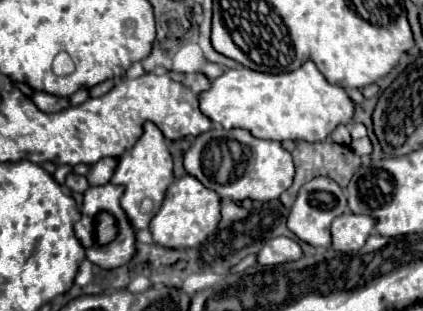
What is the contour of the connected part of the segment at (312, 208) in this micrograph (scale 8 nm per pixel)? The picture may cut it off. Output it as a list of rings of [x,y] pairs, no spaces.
[[[317,176],[303,184],[303,188],[297,194],[297,200],[287,216],[287,228],[303,242],[311,246],[331,246],[331,234],[329,226],[333,218],[341,216],[347,212],[347,196],[339,184],[335,184],[327,176]]]

